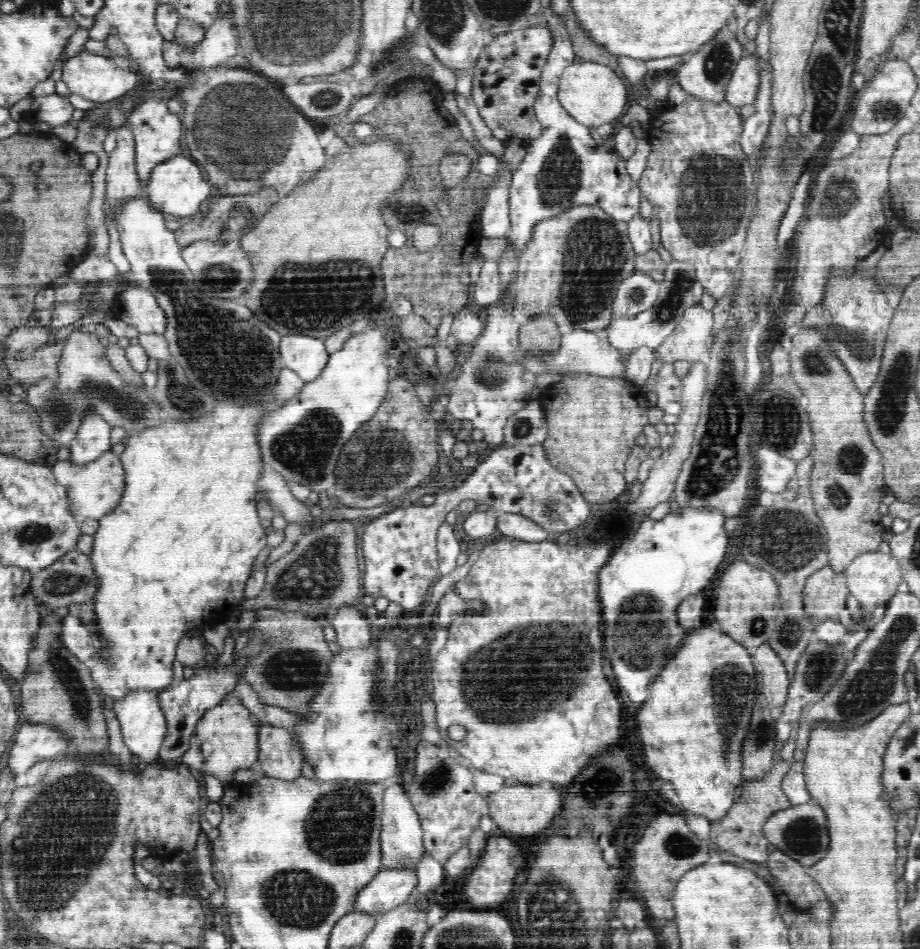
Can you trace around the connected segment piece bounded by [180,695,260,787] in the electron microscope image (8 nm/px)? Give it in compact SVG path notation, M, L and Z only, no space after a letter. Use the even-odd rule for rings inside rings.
M230 695L225 702L209 708L197 722L190 749L181 758L180 763L200 771L204 776L220 779L224 787L228 787L234 782L234 774L237 770L257 767L259 748L258 726L250 721L250 711L240 701L240 698ZM205 742L210 743L213 749L208 758L202 752L202 744Z

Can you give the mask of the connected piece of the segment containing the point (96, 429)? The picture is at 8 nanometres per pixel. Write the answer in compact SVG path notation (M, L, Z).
M88 410L87 416L82 418L76 438L72 440L70 449L70 461L74 464L88 464L96 460L102 453L111 450L109 425L94 410Z

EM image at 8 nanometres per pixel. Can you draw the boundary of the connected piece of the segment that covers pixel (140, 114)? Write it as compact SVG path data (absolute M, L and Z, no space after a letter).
M149 97L129 114L126 118L126 124L133 129L136 155L135 167L138 170L139 182L148 182L150 173L157 164L182 153L182 148L179 147L180 136L182 136L182 119L179 114L170 113L166 102Z

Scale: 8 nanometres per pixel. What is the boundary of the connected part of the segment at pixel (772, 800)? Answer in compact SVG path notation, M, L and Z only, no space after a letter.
M777 757L771 770L768 770L768 773L761 780L743 782L737 788L737 798L726 817L718 820L717 823L710 822L708 840L712 840L712 842L708 842L708 844L718 844L718 848L724 850L724 852L732 852L740 858L746 858L750 862L766 866L769 842L763 833L763 825L777 811L791 808L793 805L781 788L782 780L784 780L784 776L790 768L791 762Z

